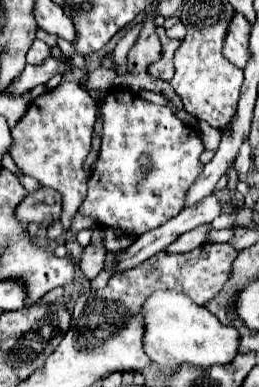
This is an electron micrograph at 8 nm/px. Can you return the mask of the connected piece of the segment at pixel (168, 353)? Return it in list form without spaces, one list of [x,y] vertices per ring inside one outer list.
[[[155,291],[141,307],[145,335],[143,351],[151,361],[159,365],[179,367],[181,363],[193,363],[199,367],[209,367],[215,363],[231,363],[237,355],[239,335],[235,329],[221,325],[205,307],[193,303],[181,291]]]

